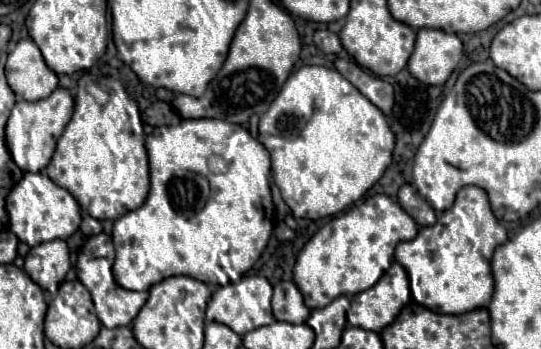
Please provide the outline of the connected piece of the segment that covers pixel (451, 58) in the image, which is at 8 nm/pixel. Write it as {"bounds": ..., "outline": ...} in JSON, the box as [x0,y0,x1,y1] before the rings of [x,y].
{"bounds":[407,29,463,85],"outline":[[[419,29],[415,51],[407,63],[409,73],[427,85],[443,85],[463,57],[457,35],[439,29]]]}

